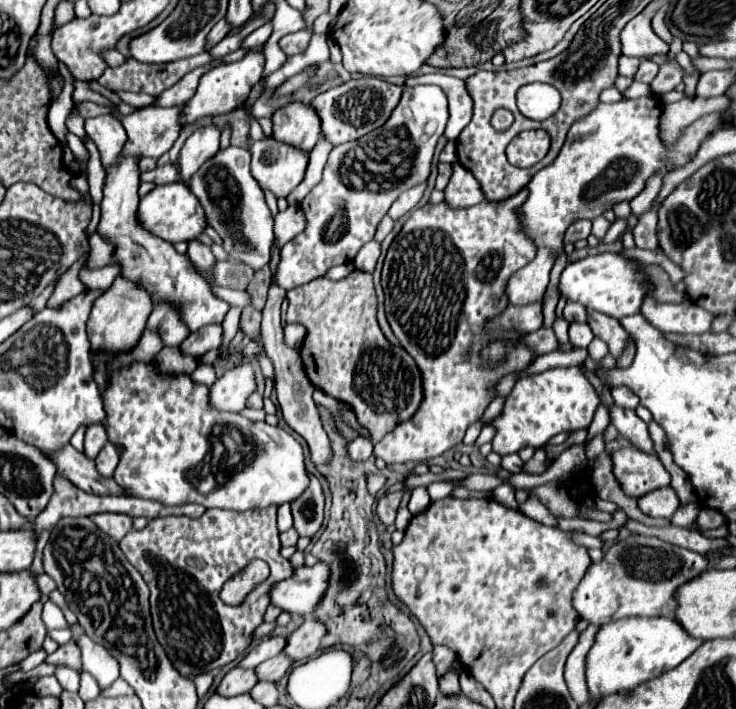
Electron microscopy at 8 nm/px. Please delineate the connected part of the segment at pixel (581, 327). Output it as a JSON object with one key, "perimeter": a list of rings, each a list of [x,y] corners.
{"perimeter":[[[571,323],[569,325],[569,339],[575,347],[587,347],[593,339],[593,331],[587,323]]]}

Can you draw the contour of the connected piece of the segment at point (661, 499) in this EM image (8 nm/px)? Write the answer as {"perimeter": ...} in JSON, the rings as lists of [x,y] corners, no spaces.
{"perimeter":[[[661,487],[647,493],[645,497],[639,497],[639,509],[649,517],[669,519],[677,507],[679,507],[679,501],[673,487]]]}

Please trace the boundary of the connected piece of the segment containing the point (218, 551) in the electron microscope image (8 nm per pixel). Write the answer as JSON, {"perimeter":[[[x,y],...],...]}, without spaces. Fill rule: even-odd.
{"perimeter":[[[267,507],[259,511],[235,513],[223,509],[207,509],[203,517],[157,517],[141,531],[131,531],[119,541],[121,551],[133,567],[143,575],[151,591],[151,615],[153,627],[159,643],[163,645],[167,657],[181,675],[197,675],[203,671],[219,669],[235,661],[247,647],[249,637],[255,627],[263,623],[263,613],[269,605],[269,589],[273,583],[293,575],[293,567],[287,559],[279,555],[279,533],[277,533],[277,507]],[[253,557],[263,559],[271,567],[271,575],[259,583],[241,605],[225,605],[219,597],[223,583],[243,569]]]}

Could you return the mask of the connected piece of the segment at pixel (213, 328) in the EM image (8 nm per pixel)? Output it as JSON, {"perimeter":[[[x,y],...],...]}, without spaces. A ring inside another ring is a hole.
{"perimeter":[[[207,325],[195,333],[189,333],[189,337],[179,345],[183,355],[201,357],[203,353],[217,349],[221,345],[221,325]]]}

